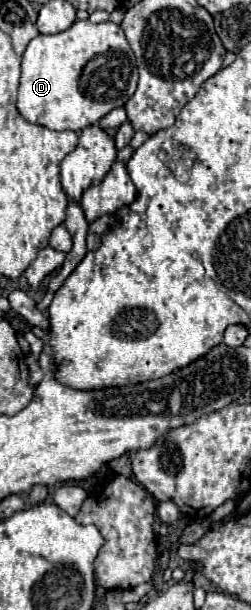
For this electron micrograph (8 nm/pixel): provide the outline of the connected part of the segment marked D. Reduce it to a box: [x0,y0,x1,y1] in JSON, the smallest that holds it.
[17,20,139,132]

